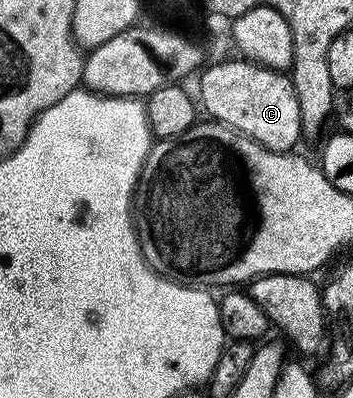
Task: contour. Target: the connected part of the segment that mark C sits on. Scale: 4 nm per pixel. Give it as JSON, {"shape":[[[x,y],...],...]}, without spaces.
{"shape":[[[248,59],[237,61],[221,61],[218,65],[202,68],[199,73],[201,82],[197,89],[201,92],[199,97],[200,108],[209,112],[208,116],[215,122],[229,126],[234,132],[250,137],[271,152],[288,153],[296,150],[297,140],[302,140],[300,125],[299,102],[295,97],[295,88],[290,78],[284,72],[276,69],[267,69],[264,65],[256,64]]]}

